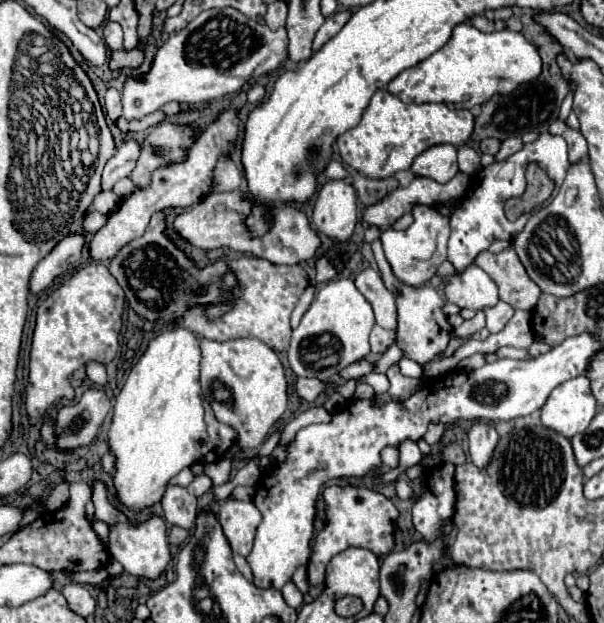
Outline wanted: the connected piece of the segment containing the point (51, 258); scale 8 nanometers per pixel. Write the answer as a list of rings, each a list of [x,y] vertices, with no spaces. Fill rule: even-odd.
[[[79,226],[75,232],[65,236],[49,256],[45,256],[31,276],[31,292],[37,294],[45,290],[59,274],[63,274],[71,264],[79,262],[85,246],[85,230]]]

